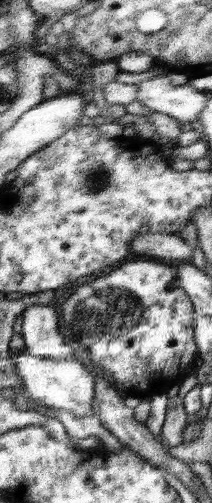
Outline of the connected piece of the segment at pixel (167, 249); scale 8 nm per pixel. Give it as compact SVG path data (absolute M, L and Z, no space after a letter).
M162 232L136 234L130 240L130 249L133 249L135 254L151 256L157 260L190 263L193 259L193 246L187 244L179 237L179 234L163 234Z

